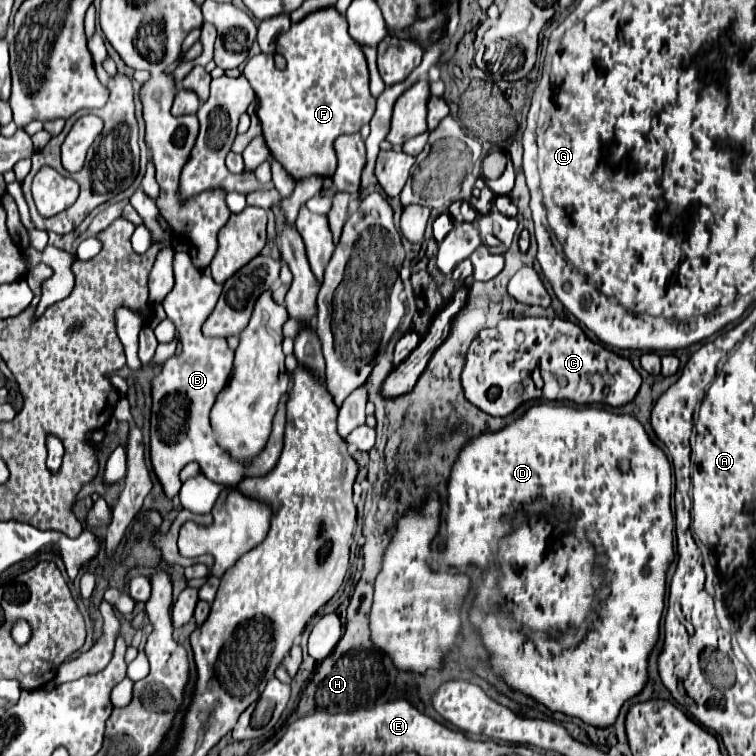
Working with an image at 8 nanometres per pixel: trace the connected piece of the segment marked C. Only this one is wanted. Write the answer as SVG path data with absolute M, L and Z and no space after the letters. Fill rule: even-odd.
M558 317L504 319L492 329L482 329L468 349L466 365L462 371L462 387L466 399L492 417L506 417L514 413L522 403L532 399L622 407L636 397L640 385L642 377L632 367L630 359L620 357L600 343L590 341L578 325ZM536 369L544 381L544 387L540 389L532 381L532 373ZM490 387L500 389L494 401L488 399Z

